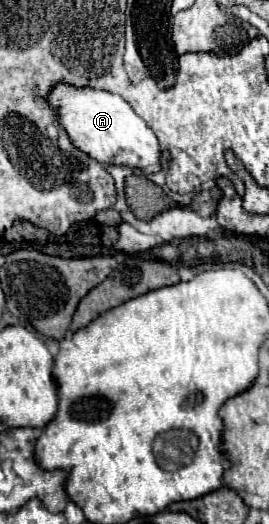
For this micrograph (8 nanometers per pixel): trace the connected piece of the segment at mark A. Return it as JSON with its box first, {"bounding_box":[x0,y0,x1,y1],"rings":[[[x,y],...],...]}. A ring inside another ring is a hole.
{"bounding_box":[49,83,163,173],"rings":[[[61,83],[51,91],[49,103],[57,109],[59,123],[65,127],[71,143],[89,157],[103,165],[141,169],[143,173],[161,171],[163,153],[157,135],[123,97],[109,91],[97,91],[89,87],[75,89]]]}

